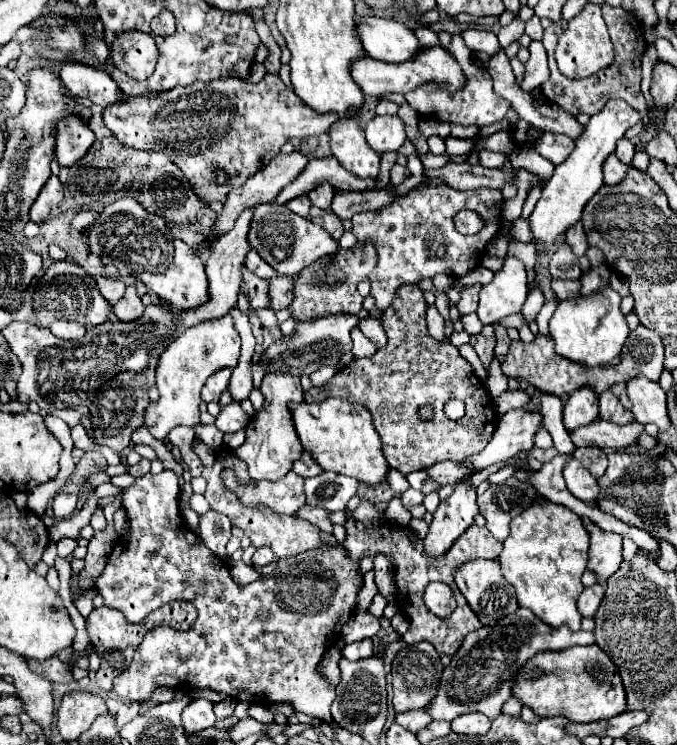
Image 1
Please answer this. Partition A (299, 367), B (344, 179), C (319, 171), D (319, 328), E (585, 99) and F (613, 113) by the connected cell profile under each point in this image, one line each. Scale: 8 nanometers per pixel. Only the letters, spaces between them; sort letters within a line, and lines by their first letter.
A D
B C
E
F

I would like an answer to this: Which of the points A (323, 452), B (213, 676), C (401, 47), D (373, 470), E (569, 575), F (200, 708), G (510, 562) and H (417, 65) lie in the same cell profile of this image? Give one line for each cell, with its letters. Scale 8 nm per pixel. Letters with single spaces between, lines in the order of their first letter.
A D
B
C
E G
F
H

